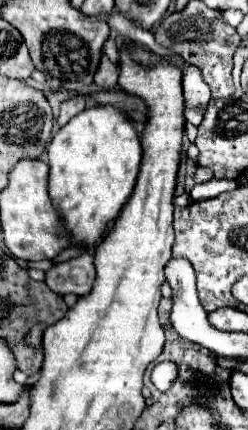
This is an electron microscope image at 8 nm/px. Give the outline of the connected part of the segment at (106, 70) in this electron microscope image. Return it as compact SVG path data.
M102 56L102 62L98 66L94 82L98 86L102 86L102 88L114 88L116 80L118 80L118 68L116 68L116 64L112 64L106 56Z

